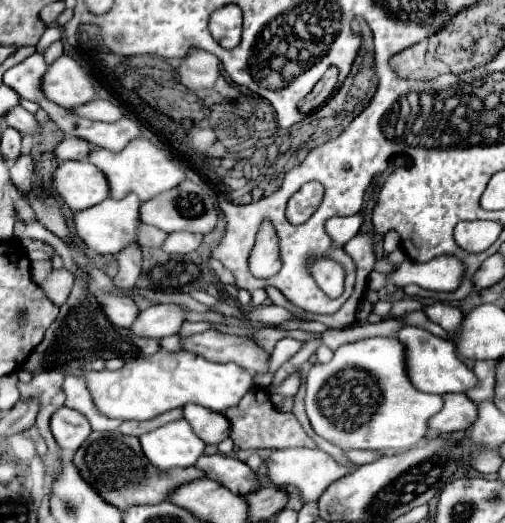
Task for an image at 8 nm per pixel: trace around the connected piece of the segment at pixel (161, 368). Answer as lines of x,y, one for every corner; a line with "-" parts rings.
158,351
148,357
136,357
125,363
119,371
77,369
77,371
63,371
63,375
85,379
91,399
97,411
101,411
101,415
115,419
135,419
135,421
151,419
163,411
183,407
185,403
197,403
201,407
209,407
211,411
225,413
225,409
239,403
239,399
245,395
247,389
255,387
251,373
245,371
243,367
235,363
213,363
189,351
169,353
169,357
165,351

